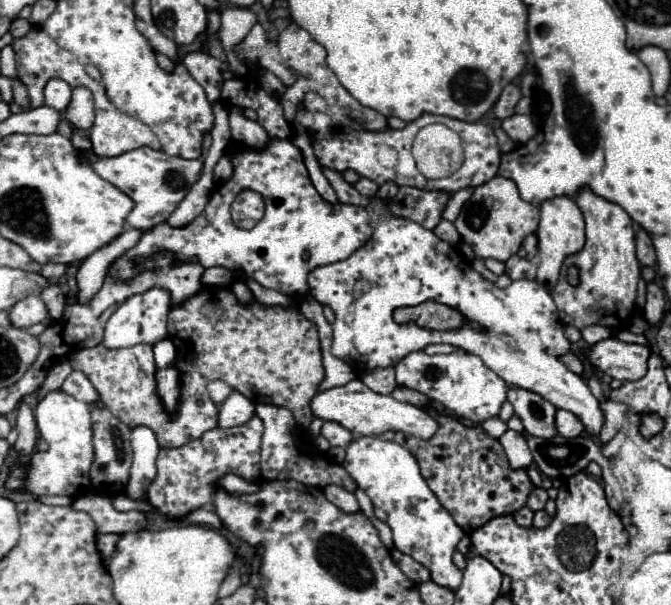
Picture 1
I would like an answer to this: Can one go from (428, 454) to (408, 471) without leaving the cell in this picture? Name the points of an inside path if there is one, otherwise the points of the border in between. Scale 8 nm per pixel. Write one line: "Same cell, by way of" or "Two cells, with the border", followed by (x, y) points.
Two cells, with the border (393, 441), (406, 448), (416, 458), (422, 478), (428, 484), (428, 488), (434, 492), (444, 510), (447, 510)

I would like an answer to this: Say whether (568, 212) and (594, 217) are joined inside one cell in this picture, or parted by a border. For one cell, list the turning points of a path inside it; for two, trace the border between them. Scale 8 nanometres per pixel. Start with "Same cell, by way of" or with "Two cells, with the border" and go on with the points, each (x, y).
Two cells, with the border (552, 290), (557, 284), (564, 260), (568, 256), (582, 250), (586, 241), (584, 215), (581, 213), (578, 204), (576, 204), (574, 197)

